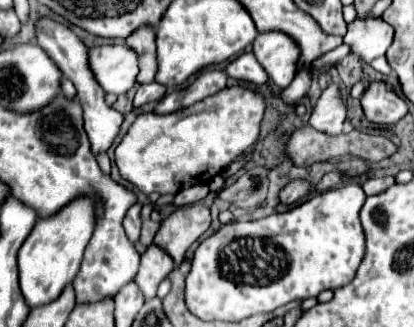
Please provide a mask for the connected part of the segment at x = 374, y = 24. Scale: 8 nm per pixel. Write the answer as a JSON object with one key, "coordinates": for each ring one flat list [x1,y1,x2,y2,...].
{"coordinates":[[364,18,347,25,343,42,352,48,354,56,370,64,374,58,386,54,388,46,392,44,392,36,392,26,382,18]]}

